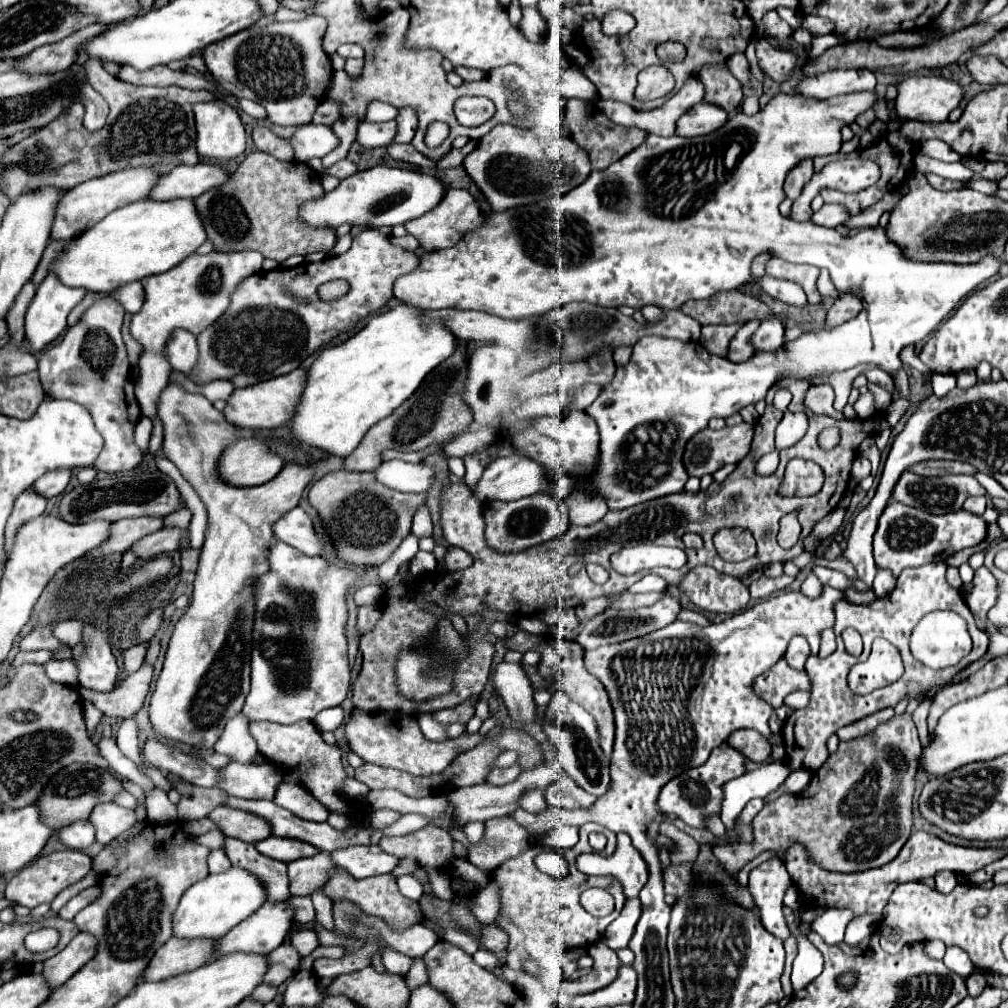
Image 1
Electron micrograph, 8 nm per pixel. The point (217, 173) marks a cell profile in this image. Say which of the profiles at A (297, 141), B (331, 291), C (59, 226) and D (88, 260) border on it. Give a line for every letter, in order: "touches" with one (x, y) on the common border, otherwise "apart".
A: apart
B: apart
C: touches (152, 187)
D: touches (168, 200)

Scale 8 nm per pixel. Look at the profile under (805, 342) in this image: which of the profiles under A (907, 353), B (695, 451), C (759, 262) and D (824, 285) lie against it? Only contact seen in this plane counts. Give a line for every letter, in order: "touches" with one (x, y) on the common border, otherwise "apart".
A: touches (900, 352)
B: touches (683, 450)
C: touches (751, 264)
D: touches (830, 278)

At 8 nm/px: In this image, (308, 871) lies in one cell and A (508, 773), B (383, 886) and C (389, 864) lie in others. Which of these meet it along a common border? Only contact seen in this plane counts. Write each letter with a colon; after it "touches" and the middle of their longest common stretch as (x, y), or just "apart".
A: apart
B: touches (328, 876)
C: touches (331, 860)

